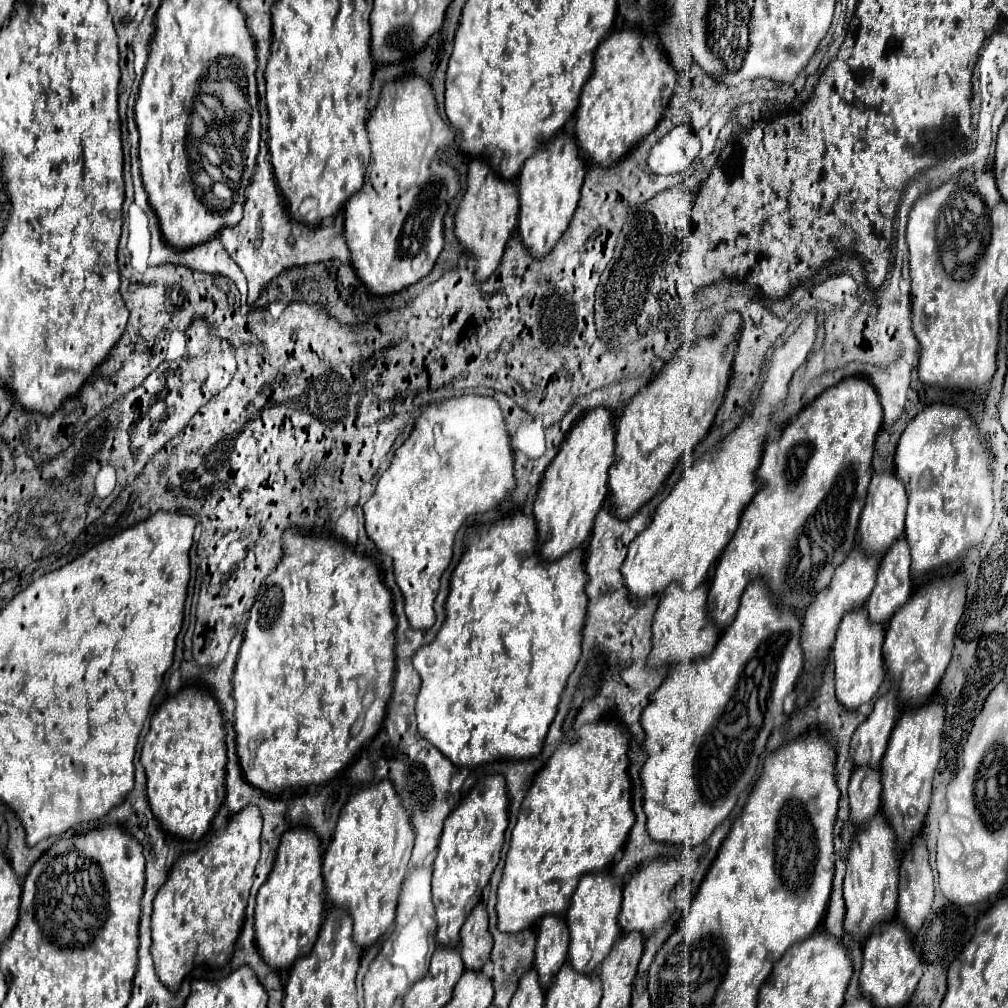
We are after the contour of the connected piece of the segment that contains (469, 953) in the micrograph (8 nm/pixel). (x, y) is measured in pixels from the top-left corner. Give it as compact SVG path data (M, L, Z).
M479 903L461 929L461 957L465 969L481 971L483 965L489 961L489 953L493 947L491 933L487 931L487 911L485 905Z

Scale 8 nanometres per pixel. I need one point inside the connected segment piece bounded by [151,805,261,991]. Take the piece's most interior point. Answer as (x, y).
(198, 913)

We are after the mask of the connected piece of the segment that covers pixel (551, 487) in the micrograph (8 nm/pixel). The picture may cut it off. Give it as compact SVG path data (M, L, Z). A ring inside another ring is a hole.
M597 407L581 417L567 433L557 457L547 467L535 499L535 525L537 525L537 553L543 559L559 559L573 549L579 549L599 513L609 489L607 471L615 455L615 425L613 415L605 407Z

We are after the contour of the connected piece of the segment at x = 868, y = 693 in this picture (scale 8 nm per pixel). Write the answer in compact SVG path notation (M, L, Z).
M863 609L847 613L837 629L837 639L833 645L835 689L839 703L849 711L859 709L863 703L869 703L885 679L885 665L881 655L881 647L885 639L883 629L885 629L883 625L869 623L867 613Z

